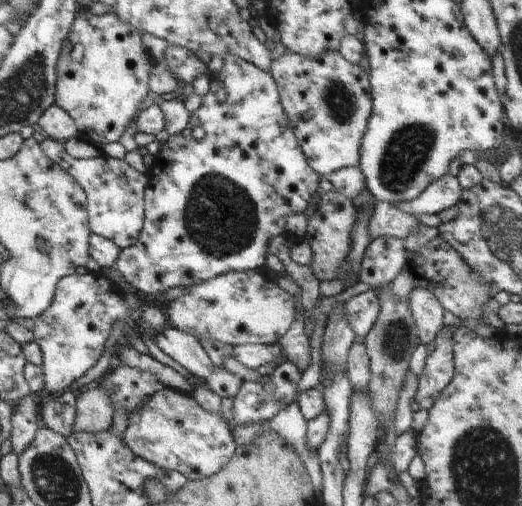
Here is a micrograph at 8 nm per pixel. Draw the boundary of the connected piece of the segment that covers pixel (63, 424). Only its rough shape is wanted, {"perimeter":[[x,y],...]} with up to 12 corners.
{"perimeter":[[65,390],[41,410],[45,428],[69,438],[77,424],[77,390]]}

